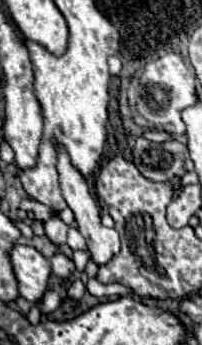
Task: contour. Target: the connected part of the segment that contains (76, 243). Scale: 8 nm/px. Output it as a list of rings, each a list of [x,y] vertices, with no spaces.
[[[70,228],[70,232],[68,232],[68,242],[66,242],[72,250],[84,250],[84,252],[88,252],[88,246],[86,246],[86,240],[84,240],[84,236],[76,230],[76,228]]]

